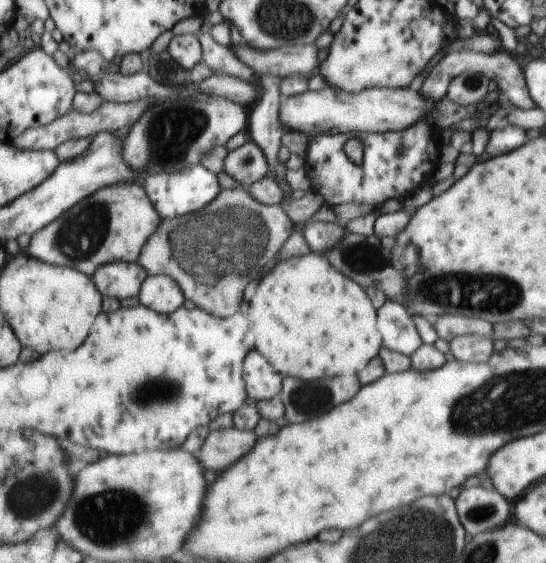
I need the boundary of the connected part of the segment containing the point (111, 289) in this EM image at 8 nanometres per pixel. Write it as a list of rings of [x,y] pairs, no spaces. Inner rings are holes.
[[[111,262],[99,267],[91,280],[103,296],[118,301],[127,296],[137,296],[147,274],[137,263]]]

